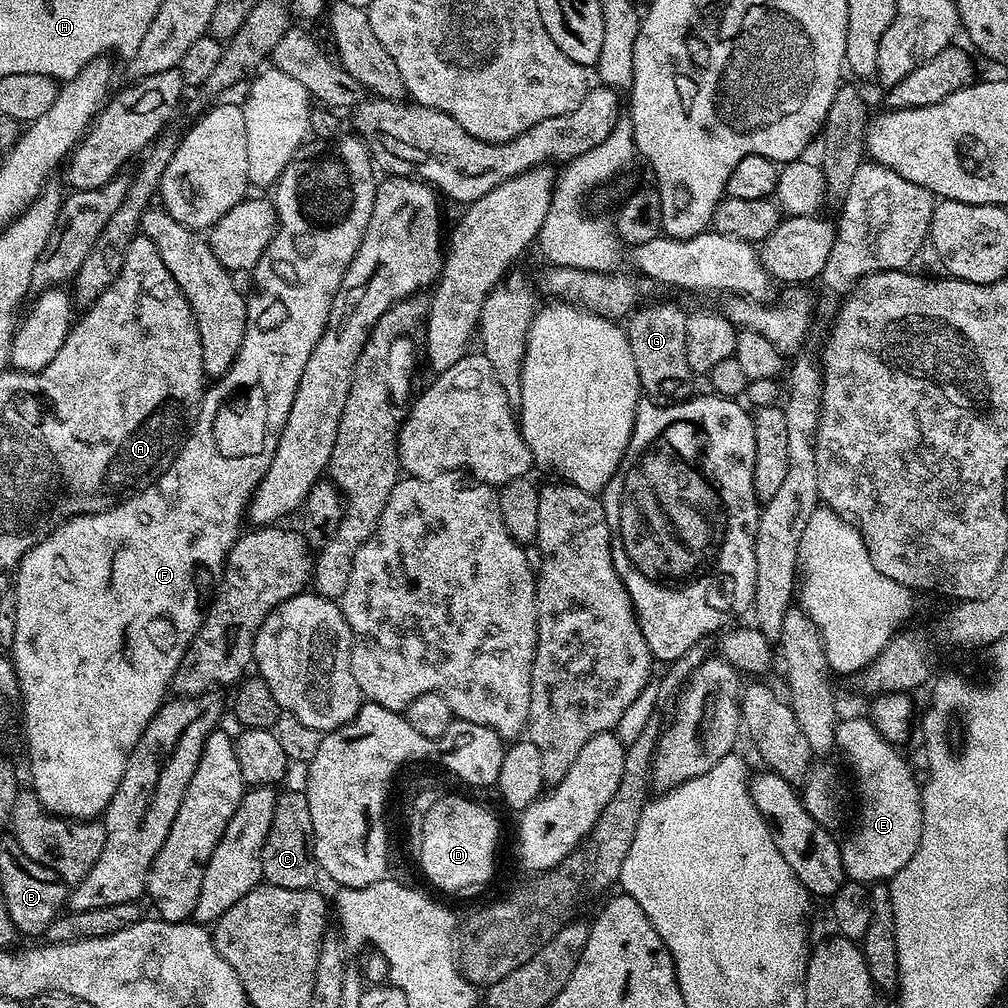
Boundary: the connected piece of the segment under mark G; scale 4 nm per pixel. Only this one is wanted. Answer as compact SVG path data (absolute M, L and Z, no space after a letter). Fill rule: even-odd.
M668 300L646 304L637 307L626 320L630 354L634 354L634 366L638 366L640 391L657 402L687 400L694 392L694 373L690 358L686 358L686 322L689 313Z

